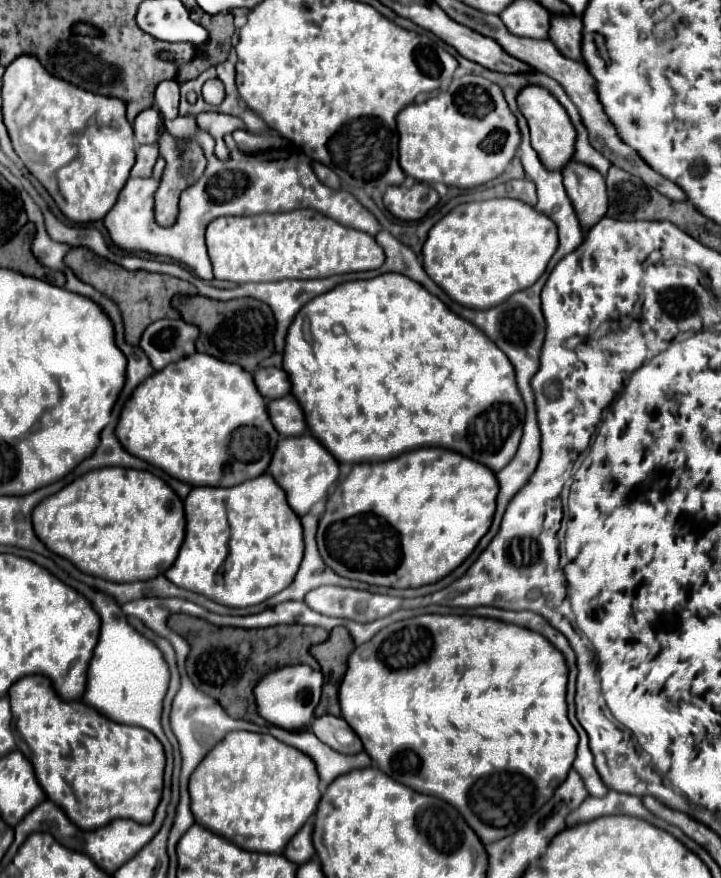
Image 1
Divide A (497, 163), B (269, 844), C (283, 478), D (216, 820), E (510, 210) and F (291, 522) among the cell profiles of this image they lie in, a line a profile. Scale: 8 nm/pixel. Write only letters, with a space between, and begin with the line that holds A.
A
B D
C
E
F

